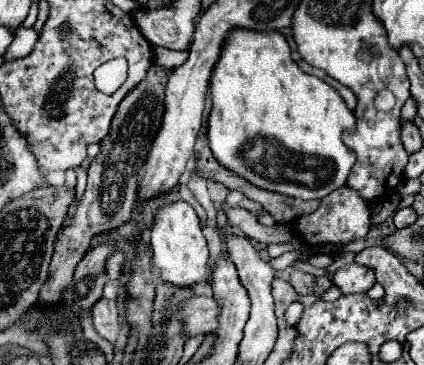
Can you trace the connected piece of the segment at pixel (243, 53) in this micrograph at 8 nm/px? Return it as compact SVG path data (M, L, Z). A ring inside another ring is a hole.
M236 27L230 31L230 35L224 39L222 49L220 49L220 57L212 69L210 75L210 85L208 85L208 99L210 99L210 113L208 113L208 139L210 139L210 149L214 159L226 167L228 171L240 175L242 179L250 181L252 185L260 187L260 189L268 189L268 191L276 191L282 195L290 195L290 197L298 197L298 199L322 199L328 193L332 193L334 189L342 187L346 183L346 177L356 161L356 155L350 151L350 147L346 147L344 143L344 133L354 133L356 131L356 117L354 113L346 107L344 99L338 95L338 91L334 87L330 87L328 83L324 83L322 79L304 73L298 63L292 59L292 49L286 41L286 37L280 31L254 31L254 29L244 29L244 27Z

